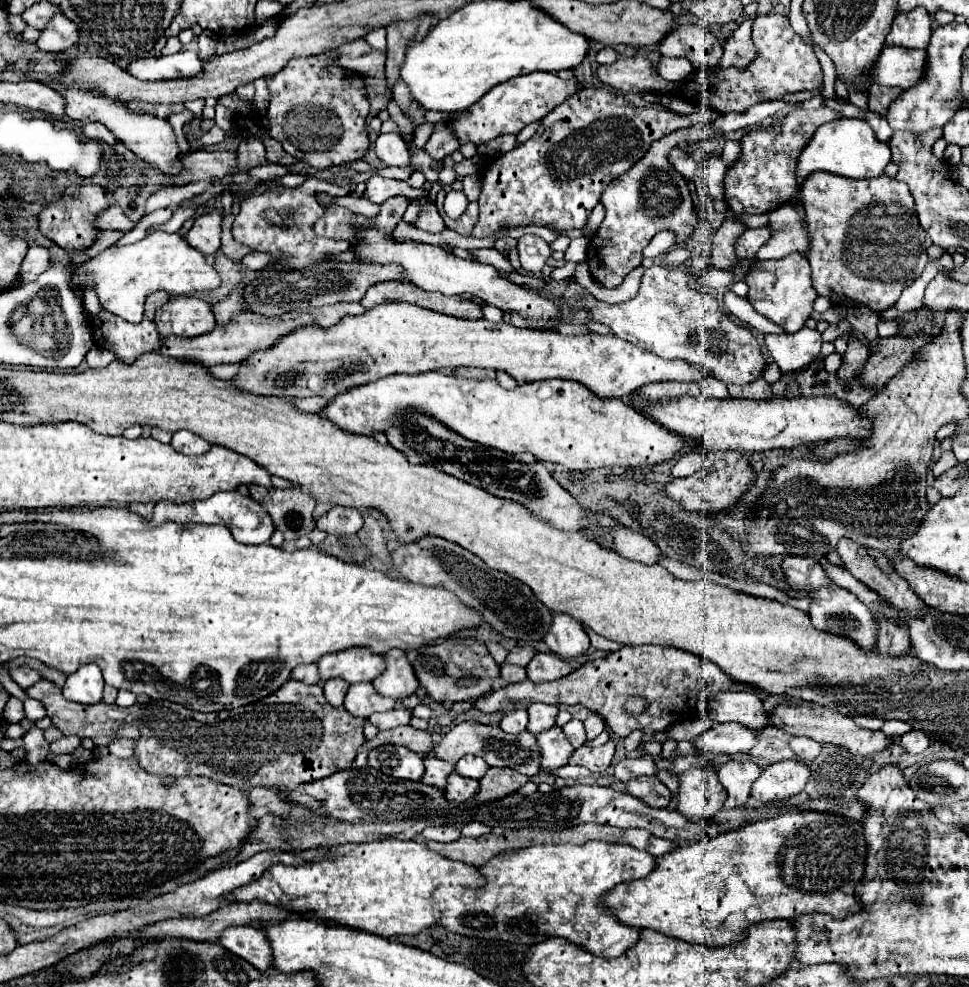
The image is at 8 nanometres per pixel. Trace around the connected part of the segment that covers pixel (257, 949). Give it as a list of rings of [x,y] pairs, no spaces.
[[[239,925],[225,927],[219,937],[219,945],[243,957],[259,971],[267,971],[271,967],[269,965],[269,941],[265,941],[263,929],[239,927]]]

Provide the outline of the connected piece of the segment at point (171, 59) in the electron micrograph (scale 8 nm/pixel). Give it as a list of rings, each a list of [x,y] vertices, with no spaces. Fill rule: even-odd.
[[[179,51],[167,57],[147,57],[133,61],[127,71],[143,81],[161,79],[191,79],[203,75],[205,61],[195,51]]]

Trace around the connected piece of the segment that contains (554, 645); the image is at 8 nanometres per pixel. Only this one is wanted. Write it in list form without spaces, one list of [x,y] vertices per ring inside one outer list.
[[[553,613],[545,643],[551,651],[559,653],[565,659],[577,657],[589,649],[589,637],[583,631],[583,625],[569,613]]]

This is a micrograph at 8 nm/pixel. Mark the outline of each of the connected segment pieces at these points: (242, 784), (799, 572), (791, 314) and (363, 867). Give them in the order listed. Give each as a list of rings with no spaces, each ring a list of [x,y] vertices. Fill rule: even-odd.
[[[41,679],[33,687],[25,691],[29,697],[39,699],[47,707],[47,715],[51,721],[63,731],[63,735],[79,735],[91,737],[95,745],[109,745],[115,739],[115,731],[121,723],[131,723],[141,729],[141,737],[135,745],[135,755],[139,765],[155,775],[207,775],[213,781],[225,783],[233,789],[249,793],[253,787],[267,787],[279,791],[293,791],[303,783],[311,783],[323,777],[329,777],[341,769],[353,767],[353,759],[365,741],[363,737],[363,719],[349,715],[343,707],[331,707],[325,701],[323,687],[307,685],[295,679],[283,683],[277,693],[263,697],[257,703],[243,705],[233,711],[217,711],[217,713],[199,713],[185,705],[171,701],[149,701],[147,705],[135,703],[131,707],[95,703],[81,705],[67,701],[61,695],[61,689],[47,679]]]
[[[785,555],[781,561],[781,569],[787,577],[789,587],[795,593],[803,593],[803,595],[811,597],[809,617],[811,617],[811,623],[815,629],[821,629],[827,633],[841,631],[861,651],[865,651],[865,653],[877,651],[877,621],[875,621],[875,617],[865,609],[865,605],[861,605],[861,601],[857,601],[857,597],[853,597],[853,593],[849,593],[847,589],[841,589],[833,581],[829,581],[829,577],[825,577],[825,571],[821,569],[819,561],[815,561],[813,557]]]
[[[789,253],[781,259],[755,261],[745,273],[745,283],[749,285],[747,301],[753,305],[753,309],[779,323],[785,331],[795,333],[805,327],[807,319],[811,319],[817,291],[811,283],[811,265],[803,253]]]
[[[385,839],[385,841],[373,841],[373,843],[347,843],[330,847],[317,847],[303,850],[299,853],[307,863],[305,865],[273,865],[269,867],[255,883],[243,885],[237,891],[229,893],[227,901],[265,901],[283,905],[289,911],[301,913],[301,911],[313,911],[323,919],[337,921],[347,927],[357,927],[381,937],[395,937],[395,935],[417,935],[423,929],[429,929],[431,925],[437,925],[439,921],[439,909],[435,901],[431,899],[431,885],[427,885],[429,873],[433,873],[433,865],[441,863],[461,863],[451,861],[447,857],[441,857],[439,853],[431,851],[425,843],[417,841],[401,841],[401,839]],[[331,852],[333,857],[325,859],[325,853]]]

